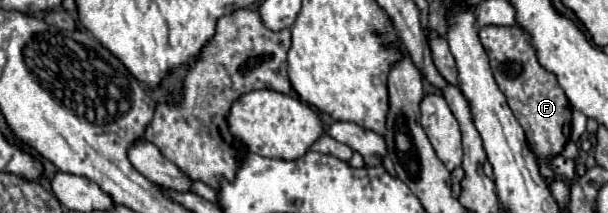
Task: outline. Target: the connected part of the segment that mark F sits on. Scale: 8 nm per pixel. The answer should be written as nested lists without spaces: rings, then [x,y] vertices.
[[[487,25],[479,31],[479,37],[489,53],[493,77],[499,89],[505,93],[507,103],[513,115],[517,117],[519,125],[525,129],[527,143],[539,161],[543,177],[555,175],[547,165],[547,161],[563,151],[571,135],[571,105],[563,89],[557,85],[557,79],[553,77],[553,73],[541,69],[527,33],[521,31],[519,27]]]

